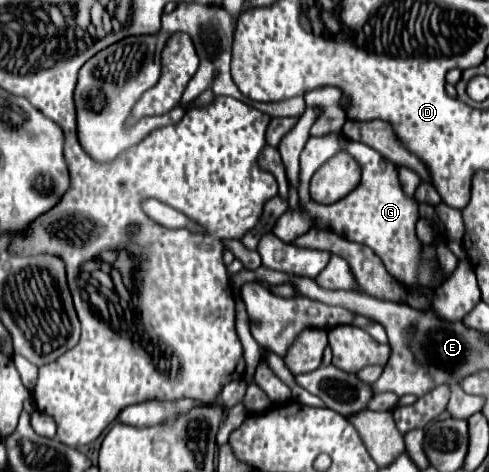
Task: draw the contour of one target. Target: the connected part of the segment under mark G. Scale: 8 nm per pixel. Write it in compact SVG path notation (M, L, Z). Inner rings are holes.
M331 132L325 136L311 136L301 152L301 176L299 176L299 198L305 212L287 210L273 226L273 234L285 242L293 242L301 234L305 234L313 224L321 224L325 228L331 228L333 232L339 232L347 240L359 242L363 246L369 246L385 264L387 272L399 280L405 288L417 286L415 280L415 256L419 256L421 242L415 236L415 222L419 220L419 204L409 198L401 184L397 168L383 158L379 152L369 148L367 144L353 142L343 136L343 132ZM339 152L347 152L353 156L361 166L361 182L359 186L349 192L345 198L337 200L335 204L317 204L309 196L309 180L317 168L321 168L329 158L333 158Z

